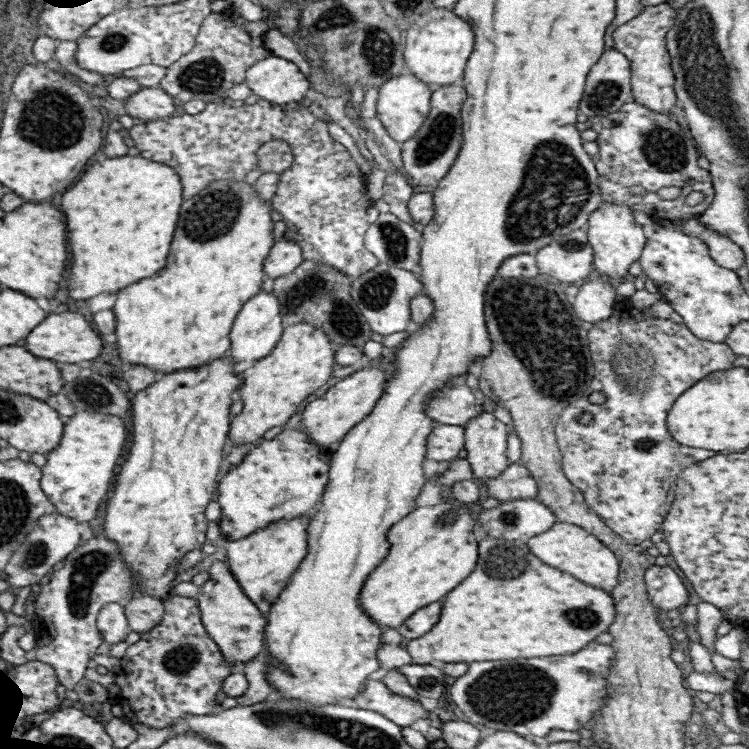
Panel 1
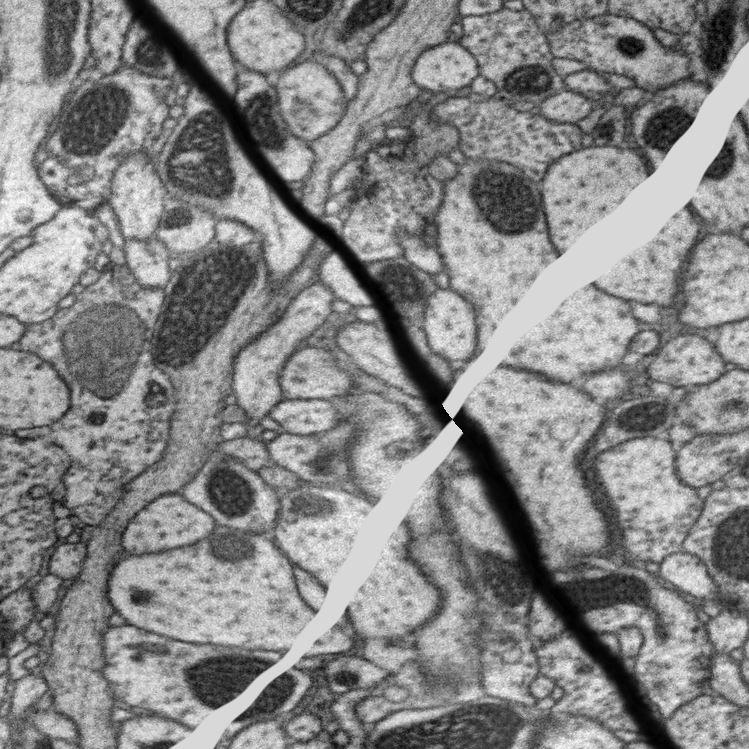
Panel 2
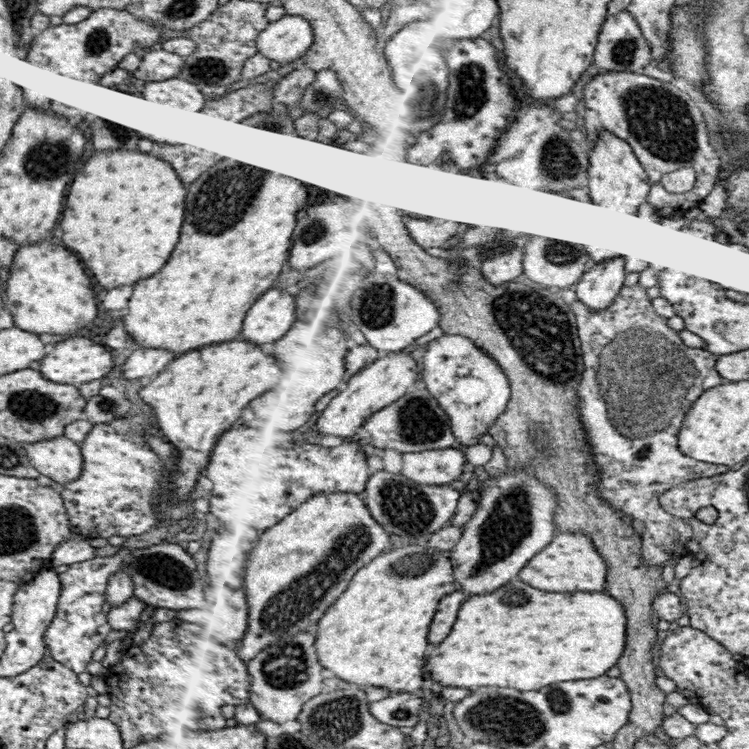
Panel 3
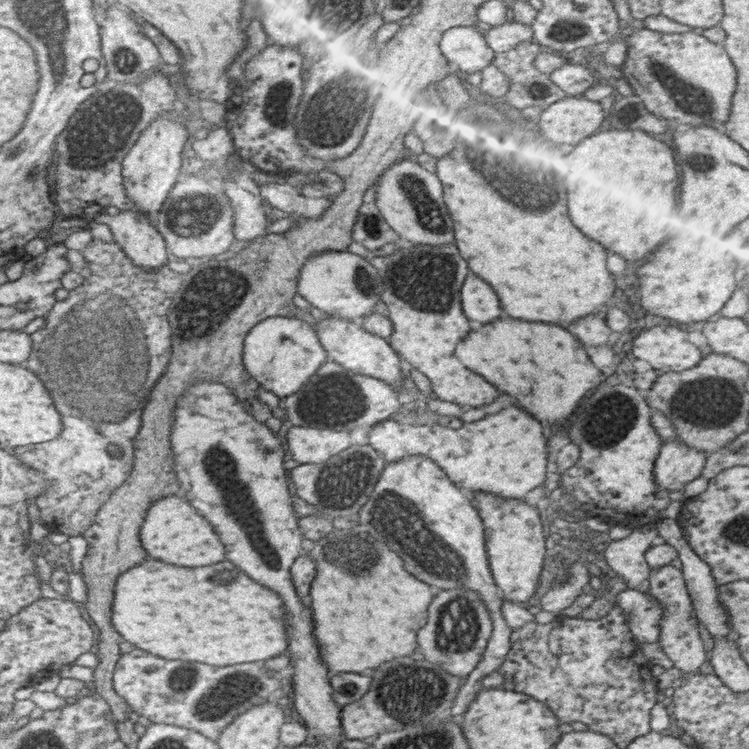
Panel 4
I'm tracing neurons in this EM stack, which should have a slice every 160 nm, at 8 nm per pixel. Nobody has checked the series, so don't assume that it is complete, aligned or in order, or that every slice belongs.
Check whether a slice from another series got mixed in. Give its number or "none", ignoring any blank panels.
none

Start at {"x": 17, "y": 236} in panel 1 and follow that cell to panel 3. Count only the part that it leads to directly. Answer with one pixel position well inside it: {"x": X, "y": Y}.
{"x": 47, "y": 291}

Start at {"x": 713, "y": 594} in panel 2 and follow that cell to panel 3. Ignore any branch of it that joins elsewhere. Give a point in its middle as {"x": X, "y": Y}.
{"x": 79, "y": 550}

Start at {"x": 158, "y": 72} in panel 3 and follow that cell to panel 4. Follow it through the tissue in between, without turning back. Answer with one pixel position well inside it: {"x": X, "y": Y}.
{"x": 573, "y": 80}

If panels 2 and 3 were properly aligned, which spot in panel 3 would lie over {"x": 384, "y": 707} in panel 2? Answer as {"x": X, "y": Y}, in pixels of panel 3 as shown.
{"x": 374, "y": 741}

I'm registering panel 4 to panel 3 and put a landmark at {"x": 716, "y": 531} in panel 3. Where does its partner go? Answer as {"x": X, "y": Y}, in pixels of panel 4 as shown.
{"x": 31, "y": 512}

